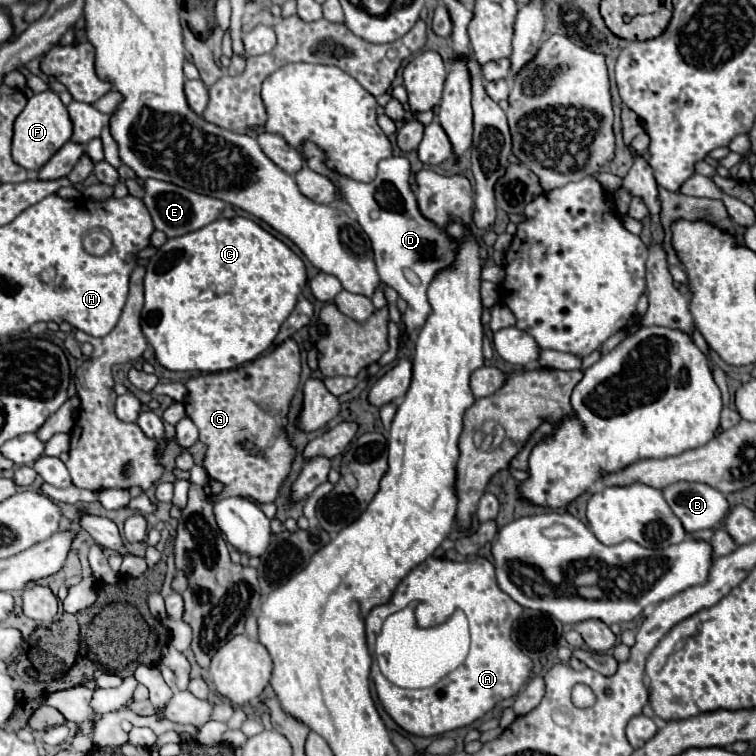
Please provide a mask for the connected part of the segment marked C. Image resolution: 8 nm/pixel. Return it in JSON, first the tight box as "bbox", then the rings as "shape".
{"bbox":[141,217,307,373],"shape":[[[233,217],[233,219],[217,219],[197,231],[185,233],[181,237],[173,237],[167,239],[167,243],[157,249],[157,253],[145,263],[147,265],[147,273],[145,273],[145,307],[143,307],[143,321],[141,321],[141,329],[147,337],[147,341],[153,345],[157,361],[171,369],[171,371],[207,371],[207,373],[215,373],[215,371],[227,371],[227,369],[235,369],[247,361],[253,361],[255,357],[259,357],[265,349],[271,347],[271,343],[275,341],[281,323],[289,317],[289,313],[293,311],[297,297],[301,295],[305,283],[307,283],[307,273],[305,273],[305,265],[303,261],[275,235],[271,235],[269,231],[265,231],[261,225],[257,225],[251,219],[245,217]]]}

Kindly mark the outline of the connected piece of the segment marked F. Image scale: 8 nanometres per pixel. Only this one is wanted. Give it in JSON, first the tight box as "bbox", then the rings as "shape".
{"bbox":[13,91,73,171],"shape":[[[53,91],[35,93],[33,97],[29,97],[25,109],[15,119],[13,161],[29,171],[37,171],[71,139],[71,131],[73,131],[73,125],[59,95]]]}

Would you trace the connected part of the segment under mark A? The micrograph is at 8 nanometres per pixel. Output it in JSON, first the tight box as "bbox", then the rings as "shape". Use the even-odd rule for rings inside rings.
{"bbox":[367,557,533,737],"shape":[[[427,557],[397,585],[389,603],[373,607],[367,615],[367,645],[375,645],[375,637],[381,631],[381,621],[385,621],[389,613],[405,609],[411,601],[421,601],[419,625],[431,625],[433,621],[441,621],[449,613],[453,613],[453,609],[463,609],[469,619],[469,629],[473,637],[469,657],[455,673],[445,679],[445,683],[441,681],[433,689],[401,689],[387,681],[377,667],[371,669],[371,677],[375,681],[381,705],[391,715],[391,719],[408,734],[435,737],[465,727],[491,711],[497,701],[517,695],[519,689],[525,685],[525,679],[531,675],[533,661],[523,655],[511,639],[513,626],[523,613],[523,607],[517,605],[507,593],[503,593],[495,579],[497,577],[493,563],[485,557],[463,563],[441,557]]]}

